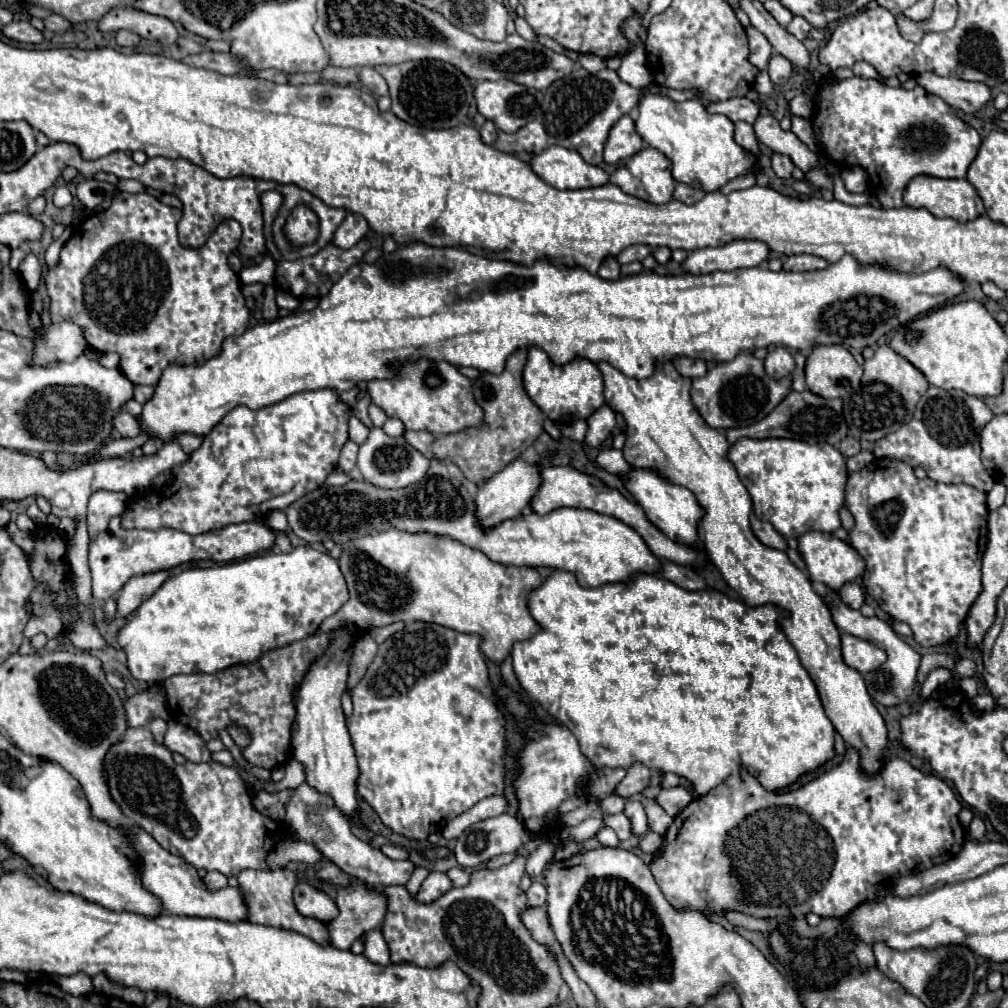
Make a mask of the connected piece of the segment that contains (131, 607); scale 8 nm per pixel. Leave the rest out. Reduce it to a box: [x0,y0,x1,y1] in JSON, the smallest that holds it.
[116,571,168,617]

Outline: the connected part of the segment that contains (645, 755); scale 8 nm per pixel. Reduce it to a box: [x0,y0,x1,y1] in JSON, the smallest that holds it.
[512,571,834,799]

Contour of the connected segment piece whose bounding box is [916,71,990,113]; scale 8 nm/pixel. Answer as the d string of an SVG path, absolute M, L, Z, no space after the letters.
M934 71L918 73L916 83L928 93L944 99L948 105L966 113L976 113L990 99L990 89L984 83L974 83L958 77L940 77Z

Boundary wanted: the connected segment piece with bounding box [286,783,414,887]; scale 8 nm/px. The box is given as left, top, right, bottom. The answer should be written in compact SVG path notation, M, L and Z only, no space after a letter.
M302 783L300 787L296 787L296 793L292 795L290 803L286 805L286 823L302 841L318 847L324 853L324 857L330 859L332 863L336 863L344 873L348 873L372 887L406 885L414 871L412 861L394 861L394 859L386 857L380 849L374 849L370 843L358 839L350 831L348 819L336 807L334 799L326 793L316 791L308 783Z

